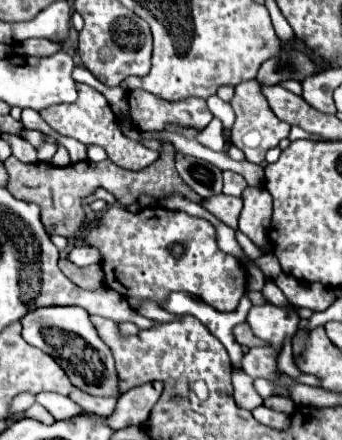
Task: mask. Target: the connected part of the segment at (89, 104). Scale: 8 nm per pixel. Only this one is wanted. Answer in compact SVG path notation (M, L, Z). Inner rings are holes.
M79 85L79 99L71 105L51 105L49 109L43 109L41 111L41 117L47 121L47 125L51 129L55 129L59 135L65 135L65 137L73 137L85 145L89 143L95 143L95 145L101 145L109 159L115 161L117 165L125 167L125 169L139 169L139 167L145 167L145 165L151 165L155 159L157 159L157 151L153 149L143 149L143 145L131 141L129 137L125 137L121 133L121 127L119 127L119 121L115 119L107 99L95 91L93 87L89 85Z

